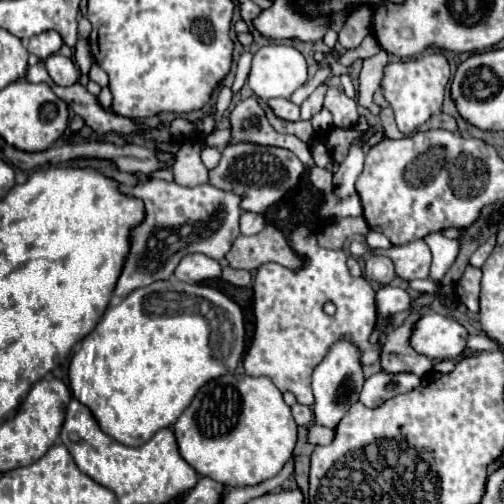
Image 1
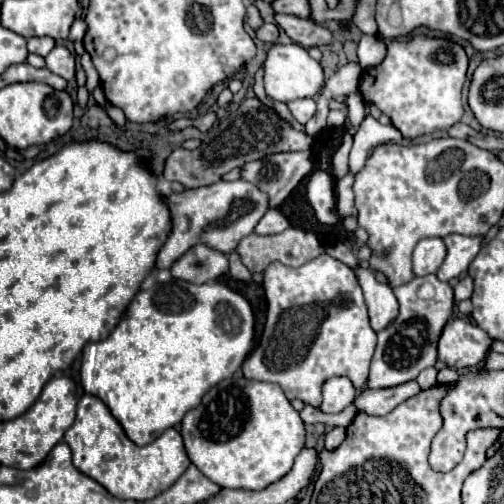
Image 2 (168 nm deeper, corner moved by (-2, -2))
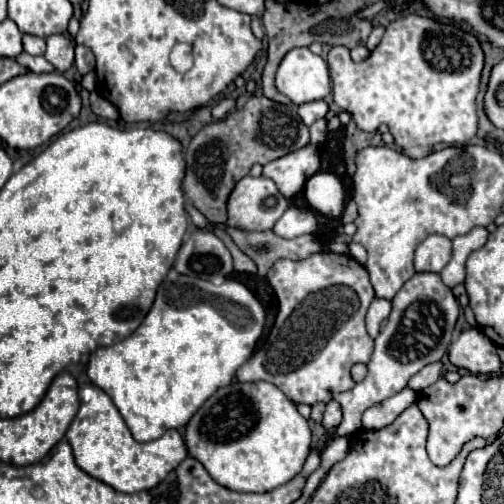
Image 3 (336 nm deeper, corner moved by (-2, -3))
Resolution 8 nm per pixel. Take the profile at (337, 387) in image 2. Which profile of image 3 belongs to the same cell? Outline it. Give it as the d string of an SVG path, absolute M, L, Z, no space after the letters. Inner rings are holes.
M328 401L326 403L326 411L324 411L324 419L322 419L322 425L326 427L326 429L332 429L332 427L336 427L338 423L340 423L340 419L342 419L342 407L340 407L340 403L338 401Z

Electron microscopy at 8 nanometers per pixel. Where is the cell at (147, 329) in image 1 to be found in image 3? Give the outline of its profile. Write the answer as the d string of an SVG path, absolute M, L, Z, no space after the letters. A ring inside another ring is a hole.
M180 275L176 281L164 281L158 287L152 309L132 335L110 347L98 347L92 353L86 373L118 407L132 437L140 443L154 441L168 429L184 427L204 399L232 381L238 367L252 356L264 329L264 319L264 307L242 283L228 279L222 285L214 285L204 279Z

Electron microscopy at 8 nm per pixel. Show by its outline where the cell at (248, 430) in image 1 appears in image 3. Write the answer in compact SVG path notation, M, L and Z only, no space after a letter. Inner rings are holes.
M254 381L254 383L230 383L220 387L188 421L184 431L188 455L204 465L204 469L220 483L232 491L250 491L250 493L266 493L296 477L304 461L310 453L312 433L308 421L298 413L296 405L272 383Z

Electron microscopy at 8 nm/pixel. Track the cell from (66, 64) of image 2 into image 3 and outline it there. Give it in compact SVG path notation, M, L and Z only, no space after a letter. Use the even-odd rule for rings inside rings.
M50 35L46 39L48 49L44 57L56 67L58 73L66 73L74 65L74 43L68 35Z

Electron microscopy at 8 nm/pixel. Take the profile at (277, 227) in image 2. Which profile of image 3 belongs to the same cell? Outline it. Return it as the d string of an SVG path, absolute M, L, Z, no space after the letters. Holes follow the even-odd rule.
M288 207L284 215L276 221L272 231L280 237L292 239L304 233L314 233L316 231L316 217L312 211L302 211L298 207Z

